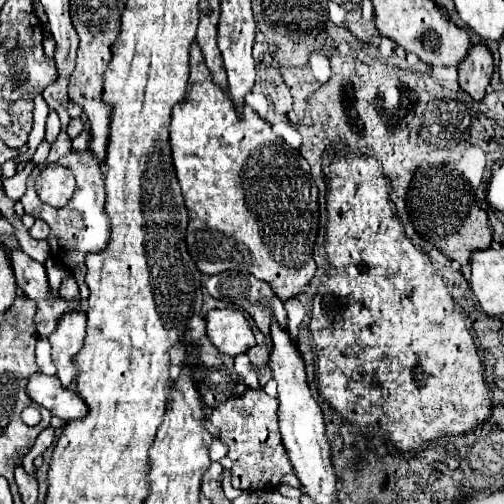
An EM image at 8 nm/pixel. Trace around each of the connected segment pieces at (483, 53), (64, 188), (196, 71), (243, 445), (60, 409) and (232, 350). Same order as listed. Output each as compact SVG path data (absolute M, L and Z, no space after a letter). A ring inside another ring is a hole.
M475 44L463 64L459 64L459 86L477 102L483 100L491 84L493 56L485 44Z
M56 163L46 164L35 185L41 202L51 204L55 208L65 206L75 190L75 178L68 168Z
M197 42L191 44L187 96L173 108L171 152L189 208L187 248L197 268L203 274L219 274L225 270L251 272L255 278L267 282L283 302L299 296L317 270L313 246L319 232L319 190L309 174L309 164L299 152L277 138L271 126L249 106L245 106L243 120L237 118L229 96L213 84Z
M247 390L241 398L231 398L213 408L211 424L219 428L221 442L229 448L227 456L233 460L233 486L241 490L275 490L283 474L291 472L291 462L281 446L277 428L277 398L261 390Z
M41 372L33 374L27 382L27 394L33 402L65 422L87 416L87 404L83 404L83 398L75 390L63 388L57 376L45 376Z
M235 308L211 310L207 312L205 320L207 320L207 336L217 346L219 352L237 356L255 346L253 330L243 312Z

